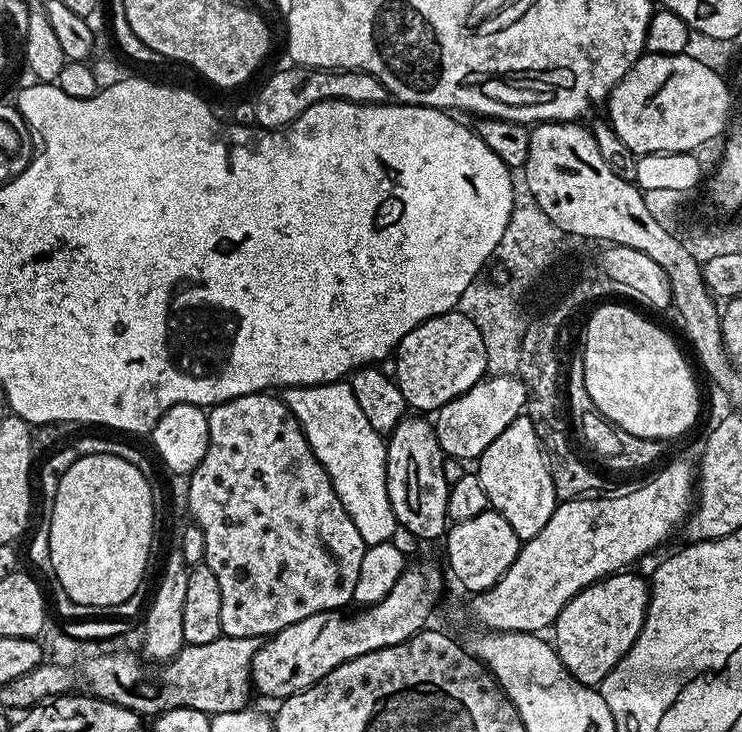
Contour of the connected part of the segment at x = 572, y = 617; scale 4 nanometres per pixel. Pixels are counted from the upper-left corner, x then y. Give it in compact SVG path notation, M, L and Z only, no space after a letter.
M621 570L583 588L558 614L554 647L562 666L578 682L599 686L622 657L634 646L646 618L650 584L632 570Z

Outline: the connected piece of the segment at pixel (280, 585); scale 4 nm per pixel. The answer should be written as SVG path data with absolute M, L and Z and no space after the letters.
M266 391L266 392L255 392L255 393L254 393L254 394L246 394L246 395L245 395L245 396L239 396L239 397L238 397L238 398L234 398L234 399L233 399L233 400L227 400L227 401L226 401L226 402L225 402L225 403L224 403L224 404L214 404L214 405L211 405L211 407L209 407L209 408L208 408L208 409L207 409L207 414L208 414L208 445L207 445L207 446L206 446L206 454L205 454L205 455L204 455L204 457L203 457L203 458L202 458L202 462L198 462L198 466L197 466L197 467L196 467L196 468L195 468L195 470L193 470L193 471L192 471L192 473L190 473L190 475L189 475L189 476L188 476L188 477L187 477L187 480L186 480L186 483L187 483L187 488L188 488L188 502L187 502L187 507L186 507L186 512L187 512L187 514L188 514L188 513L189 513L189 514L190 514L190 515L192 515L192 516L190 516L190 517L191 517L191 519L192 519L192 520L193 520L193 521L194 521L194 523L195 523L195 524L197 524L197 525L198 525L198 527L200 527L200 528L201 528L201 530L202 530L202 536L203 536L203 538L205 538L205 548L204 548L204 558L203 558L203 561L202 561L202 562L203 562L203 564L204 564L204 565L206 565L206 566L207 566L207 567L208 567L208 568L209 568L209 570L210 570L210 571L211 571L211 572L212 572L212 573L214 573L214 578L218 578L218 590L222 590L222 626L221 626L221 627L220 627L220 630L221 630L221 633L223 633L223 635L225 635L225 636L233 636L233 637L234 637L234 638L254 638L254 637L255 637L255 636L258 636L258 637L261 637L261 638L267 638L267 637L269 637L269 636L274 636L274 635L276 635L276 633L277 633L277 632L281 632L281 630L282 630L282 629L284 629L284 628L285 628L285 627L286 627L286 626L294 626L294 625L295 625L295 624L297 624L297 623L298 623L298 622L302 622L302 618L310 618L310 614L318 614L318 613L319 613L319 612L334 612L334 611L337 611L337 610L344 610L344 609L347 609L347 608L348 608L348 607L349 607L349 605L351 605L351 604L352 604L352 603L353 603L353 599L352 599L352 595L353 595L353 594L354 594L354 586L358 586L358 570L362 570L362 558L363 558L363 557L364 557L364 549L365 549L365 547L366 547L366 545L364 545L364 543L363 543L363 542L362 542L362 534L358 534L358 526L354 526L354 522L353 522L353 521L352 521L352 519L351 519L351 518L350 518L350 514L346 514L346 510L345 510L345 509L344 509L344 507L343 507L343 506L342 506L342 502L341 502L341 501L340 501L340 499L339 499L339 498L338 498L338 494L337 494L337 493L336 493L336 491L335 491L335 490L334 490L334 486L333 486L333 485L332 485L332 483L331 483L331 482L330 482L330 478L329 478L329 477L328 477L328 475L327 475L327 474L326 474L326 470L325 470L325 469L324 469L324 468L323 468L323 466L321 466L321 464L320 464L320 463L319 463L319 462L318 462L318 458L317 458L317 457L316 457L316 456L315 456L315 455L314 455L314 453L313 453L313 452L312 452L312 451L311 451L311 450L310 450L310 446L309 446L309 445L308 445L308 439L307 439L307 438L306 438L306 437L305 437L305 436L304 436L304 431L303 431L303 430L302 430L302 426L301 426L301 425L300 425L300 423L299 423L299 422L298 422L298 418L294 418L294 414L293 414L293 413L292 413L292 412L291 412L291 411L290 411L290 409L289 409L289 408L287 408L287 407L286 407L286 405L284 405L284 402L283 402L283 399L281 399L281 397L280 397L280 396L279 396L279 395L276 395L276 394L273 394L273 393L272 393L272 392L271 392L271 391Z

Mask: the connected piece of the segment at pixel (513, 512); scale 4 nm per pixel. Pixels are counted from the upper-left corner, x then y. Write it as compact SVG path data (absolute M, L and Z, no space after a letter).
M522 414L486 446L486 450L478 458L478 475L482 482L482 490L486 490L486 498L491 511L502 514L506 522L510 522L510 530L518 534L521 542L534 538L546 522L550 522L550 514L554 514L557 506L554 482L550 478L548 458L540 447L540 439L536 433L534 421L527 414Z

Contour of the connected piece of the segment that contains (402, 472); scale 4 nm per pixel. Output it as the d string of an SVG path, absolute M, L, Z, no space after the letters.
M420 414L405 415L387 437L386 443L386 486L397 525L420 540L439 541L445 535L450 521L446 514L448 483L446 474L442 474L445 454L436 437L433 421Z

